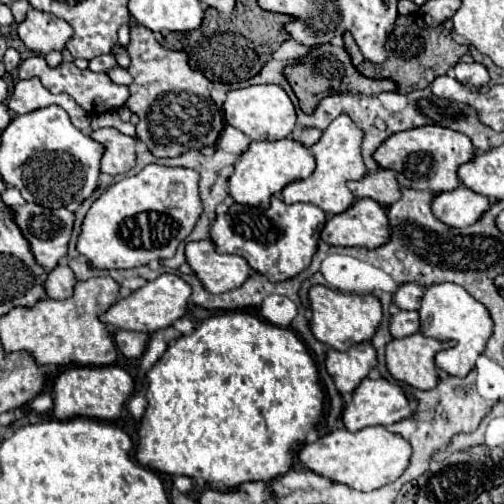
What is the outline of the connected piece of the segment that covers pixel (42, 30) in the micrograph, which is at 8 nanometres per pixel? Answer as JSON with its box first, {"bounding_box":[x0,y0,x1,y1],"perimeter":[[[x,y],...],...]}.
{"bounding_box":[17,8,73,54],"perimeter":[[[31,8],[25,20],[17,26],[17,32],[29,50],[47,54],[49,50],[63,50],[73,28],[53,14]]]}

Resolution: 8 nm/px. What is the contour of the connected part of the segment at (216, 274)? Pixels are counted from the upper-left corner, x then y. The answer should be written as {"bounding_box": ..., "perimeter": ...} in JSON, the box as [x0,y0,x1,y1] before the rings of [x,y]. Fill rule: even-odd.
{"bounding_box":[185,240,251,294],"perimeter":[[[211,240],[189,242],[185,248],[185,256],[203,288],[213,294],[221,294],[241,286],[251,268],[245,258],[237,254],[219,254]]]}

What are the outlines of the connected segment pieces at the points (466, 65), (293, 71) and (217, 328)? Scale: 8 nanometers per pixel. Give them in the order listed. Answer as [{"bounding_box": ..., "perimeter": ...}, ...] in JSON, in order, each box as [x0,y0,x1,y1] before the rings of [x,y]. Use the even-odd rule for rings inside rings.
[{"bounding_box":[453,62,489,88],"perimeter":[[[457,62],[453,70],[455,78],[469,88],[481,88],[489,82],[489,70],[479,62]]]},{"bounding_box":[283,44,397,114],"perimeter":[[[331,44],[309,48],[309,54],[305,58],[291,62],[283,70],[283,76],[291,84],[295,96],[299,98],[299,106],[305,114],[311,114],[315,110],[315,106],[319,104],[319,100],[333,94],[333,92],[371,94],[373,96],[373,94],[381,94],[381,92],[387,92],[387,90],[397,90],[397,86],[391,80],[371,80],[371,78],[365,78],[363,74],[359,74],[353,68],[347,50],[345,48],[335,48]],[[319,76],[321,76],[321,92],[319,92]]]},{"bounding_box":[135,312,323,488],"perimeter":[[[251,312],[217,314],[213,318],[207,318],[189,336],[179,336],[175,340],[175,344],[169,344],[165,354],[147,372],[145,398],[147,398],[147,410],[145,410],[141,426],[139,426],[139,444],[135,450],[135,458],[139,460],[139,464],[153,468],[153,470],[159,470],[159,472],[165,472],[165,474],[189,476],[195,480],[199,480],[199,476],[201,476],[207,484],[225,484],[229,488],[235,488],[241,482],[273,480],[273,478],[285,474],[291,468],[299,448],[305,444],[305,434],[317,426],[317,422],[321,418],[321,410],[323,410],[323,392],[319,388],[317,368],[313,364],[313,358],[311,358],[307,346],[289,328],[273,326]]]}]

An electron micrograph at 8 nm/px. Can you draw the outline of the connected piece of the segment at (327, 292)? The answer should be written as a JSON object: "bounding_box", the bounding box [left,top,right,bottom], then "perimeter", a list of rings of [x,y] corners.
{"bounding_box":[309,286,383,350],"perimeter":[[[327,286],[309,288],[309,306],[311,306],[311,320],[309,320],[311,334],[319,342],[335,350],[345,350],[351,348],[353,344],[369,342],[383,318],[381,302],[373,294],[343,294]]]}

